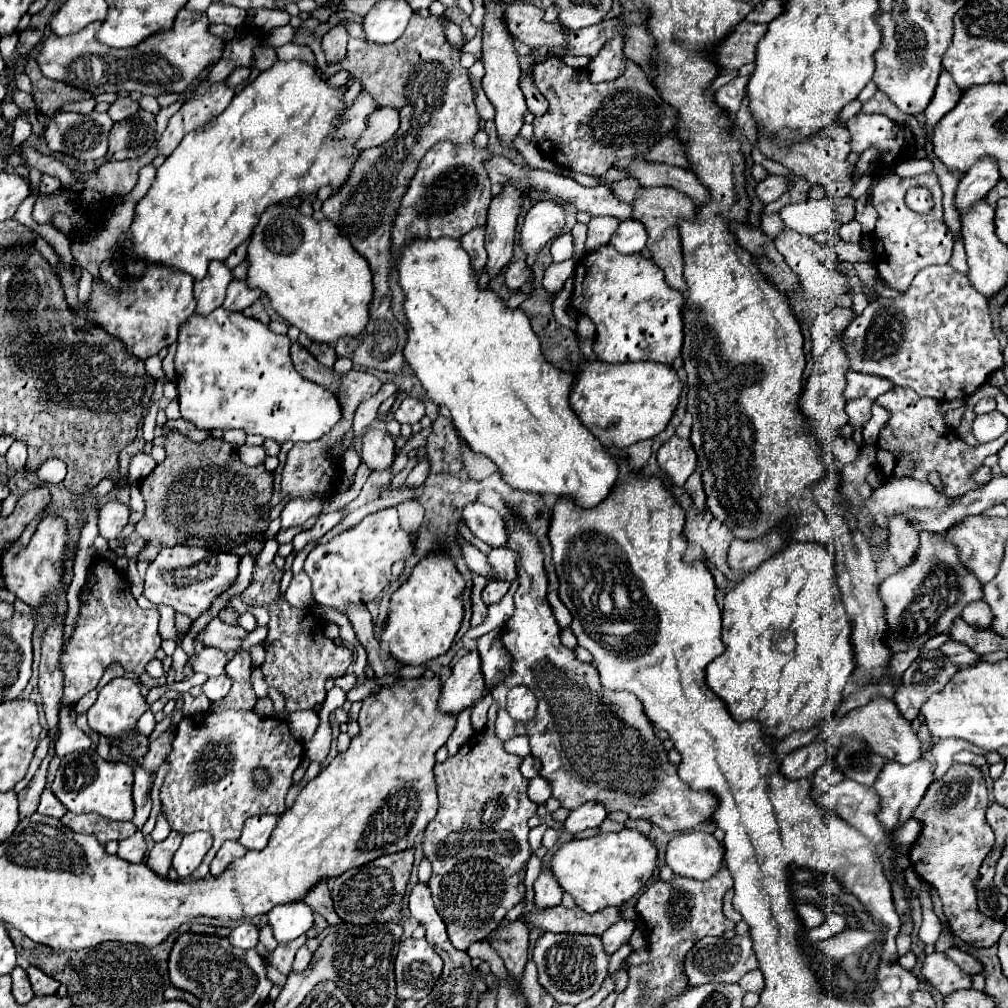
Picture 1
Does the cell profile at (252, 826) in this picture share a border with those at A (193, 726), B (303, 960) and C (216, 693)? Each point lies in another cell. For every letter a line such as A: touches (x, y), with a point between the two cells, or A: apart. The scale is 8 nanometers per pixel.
A: touches (255, 815)
B: apart
C: apart

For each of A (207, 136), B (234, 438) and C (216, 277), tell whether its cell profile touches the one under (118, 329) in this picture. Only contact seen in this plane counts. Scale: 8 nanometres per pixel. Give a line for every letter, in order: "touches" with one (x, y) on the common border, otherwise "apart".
A: touches (172, 268)
B: apart
C: touches (194, 297)

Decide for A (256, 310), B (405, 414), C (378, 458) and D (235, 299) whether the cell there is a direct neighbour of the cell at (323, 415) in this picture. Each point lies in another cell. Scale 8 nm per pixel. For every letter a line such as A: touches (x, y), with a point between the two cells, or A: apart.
A: touches (255, 318)
B: apart
C: apart
D: touches (231, 311)

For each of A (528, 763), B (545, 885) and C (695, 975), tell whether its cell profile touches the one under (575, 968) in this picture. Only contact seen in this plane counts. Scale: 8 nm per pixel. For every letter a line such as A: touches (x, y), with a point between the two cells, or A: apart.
A: apart
B: apart
C: apart

